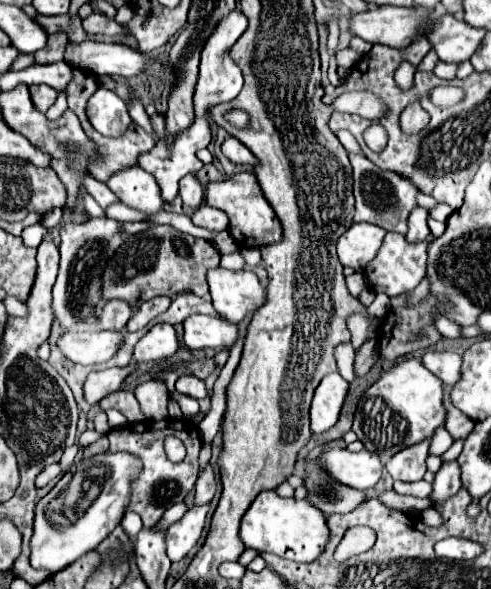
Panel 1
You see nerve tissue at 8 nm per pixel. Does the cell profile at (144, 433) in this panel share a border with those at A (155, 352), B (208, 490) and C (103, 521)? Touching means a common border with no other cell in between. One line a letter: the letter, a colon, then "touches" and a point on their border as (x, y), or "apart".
A: apart
B: touches (196, 480)
C: touches (139, 472)

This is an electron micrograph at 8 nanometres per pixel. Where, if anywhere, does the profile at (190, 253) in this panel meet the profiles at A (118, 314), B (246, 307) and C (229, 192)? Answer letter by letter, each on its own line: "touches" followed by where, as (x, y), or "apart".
A: touches (122, 300)
B: touches (206, 280)
C: apart

